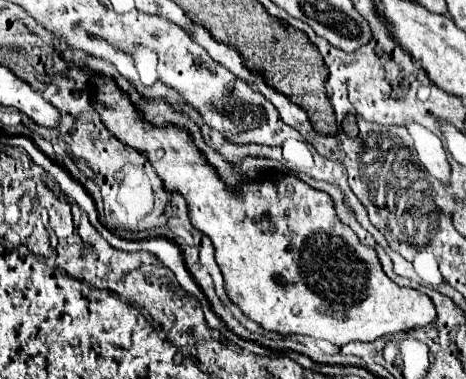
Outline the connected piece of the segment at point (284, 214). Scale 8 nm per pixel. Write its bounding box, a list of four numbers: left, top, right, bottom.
[91,74,437,346]

